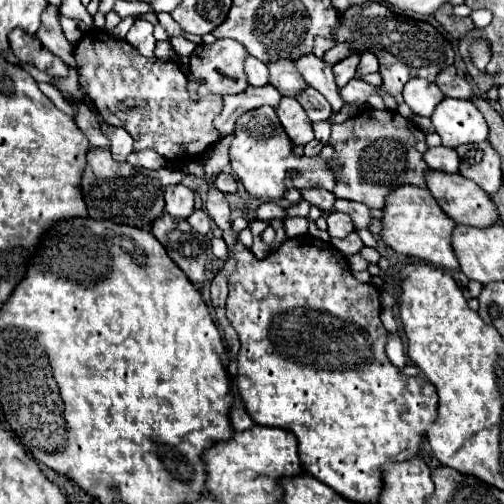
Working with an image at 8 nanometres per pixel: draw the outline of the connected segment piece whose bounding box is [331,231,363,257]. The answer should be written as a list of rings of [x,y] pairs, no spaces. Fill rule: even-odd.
[[[353,231],[349,233],[345,239],[337,239],[337,241],[331,241],[331,245],[343,255],[343,257],[351,257],[355,253],[359,253],[359,249],[363,247],[363,241],[359,239],[359,235]]]

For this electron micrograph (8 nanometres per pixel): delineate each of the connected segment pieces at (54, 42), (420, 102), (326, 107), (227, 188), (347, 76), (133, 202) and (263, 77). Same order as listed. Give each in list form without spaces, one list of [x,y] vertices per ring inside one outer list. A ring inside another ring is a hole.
[[[47,5],[41,13],[41,27],[37,31],[37,39],[57,57],[61,57],[69,67],[75,67],[73,45],[65,39],[61,23],[59,23],[59,9],[55,5]]]
[[[409,79],[403,89],[403,97],[415,115],[431,117],[433,109],[445,95],[441,93],[441,89],[435,83],[427,81],[427,79]]]
[[[307,87],[307,89],[301,91],[295,99],[297,99],[299,105],[307,111],[307,115],[309,115],[309,119],[311,119],[313,123],[315,123],[315,121],[325,121],[325,119],[329,119],[329,115],[331,115],[331,105],[329,105],[329,101],[327,101],[317,89]]]
[[[219,173],[219,177],[215,179],[215,185],[217,185],[217,189],[219,191],[223,191],[223,193],[235,193],[237,191],[237,179],[231,175],[231,173]]]
[[[349,55],[347,59],[333,65],[333,75],[339,87],[347,85],[357,75],[357,65],[359,65],[359,55]]]
[[[89,147],[87,151],[87,165],[81,175],[81,193],[87,205],[87,213],[93,219],[111,219],[115,223],[133,225],[145,231],[151,231],[151,223],[155,217],[161,215],[165,209],[163,191],[167,185],[181,183],[185,177],[189,177],[183,169],[137,169],[129,163],[113,161],[109,147]]]
[[[251,55],[245,57],[245,75],[249,79],[249,85],[253,85],[253,87],[261,87],[261,85],[269,83],[267,65],[261,63],[259,59],[251,57]]]

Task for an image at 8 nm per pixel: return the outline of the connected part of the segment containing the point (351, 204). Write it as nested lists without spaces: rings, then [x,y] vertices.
[[[337,199],[337,201],[335,201],[335,205],[329,209],[329,213],[335,213],[335,211],[347,213],[347,215],[351,217],[353,225],[355,225],[355,227],[359,227],[359,229],[365,229],[365,227],[367,227],[367,223],[369,223],[369,219],[371,219],[369,209],[367,209],[365,205],[361,205],[361,203],[355,203],[355,201]]]

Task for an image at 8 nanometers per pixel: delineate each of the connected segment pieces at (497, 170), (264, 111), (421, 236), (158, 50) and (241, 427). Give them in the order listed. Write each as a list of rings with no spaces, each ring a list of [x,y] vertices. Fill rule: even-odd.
[[[487,141],[461,145],[457,147],[457,153],[459,153],[459,175],[475,181],[489,195],[503,185],[499,157]]]
[[[265,105],[265,107],[259,107],[259,109],[251,109],[249,113],[243,113],[239,119],[237,119],[237,125],[235,125],[235,137],[229,145],[229,159],[231,159],[231,169],[235,171],[235,175],[239,177],[239,181],[245,185],[245,189],[261,199],[261,201],[281,201],[283,199],[283,193],[285,189],[305,189],[305,187],[320,186],[319,188],[333,191],[337,179],[331,169],[329,169],[329,161],[331,161],[334,149],[331,145],[326,144],[321,153],[309,159],[309,157],[295,157],[293,155],[293,143],[289,141],[289,137],[285,135],[279,119],[277,119],[277,113],[273,107]]]
[[[399,185],[397,189],[389,191],[389,195],[385,197],[379,237],[387,247],[391,247],[401,255],[409,255],[443,269],[459,269],[457,257],[451,247],[453,227],[455,227],[455,221],[449,219],[439,209],[439,205],[433,201],[427,189],[421,189],[415,185]]]
[[[157,41],[157,47],[155,47],[155,55],[157,55],[161,61],[169,61],[169,59],[175,59],[175,57],[177,57],[169,41]]]
[[[231,407],[229,419],[231,419],[231,425],[235,431],[245,431],[245,429],[251,429],[255,425],[243,407]]]

